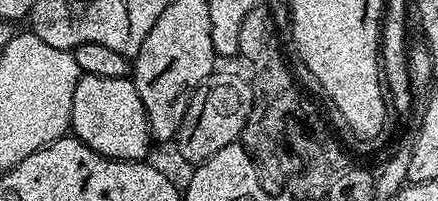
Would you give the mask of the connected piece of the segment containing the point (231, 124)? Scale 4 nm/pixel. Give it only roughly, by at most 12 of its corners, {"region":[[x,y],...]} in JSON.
{"region":[[210,73],[191,95],[175,138],[200,163],[234,144],[251,115],[253,86]]}

